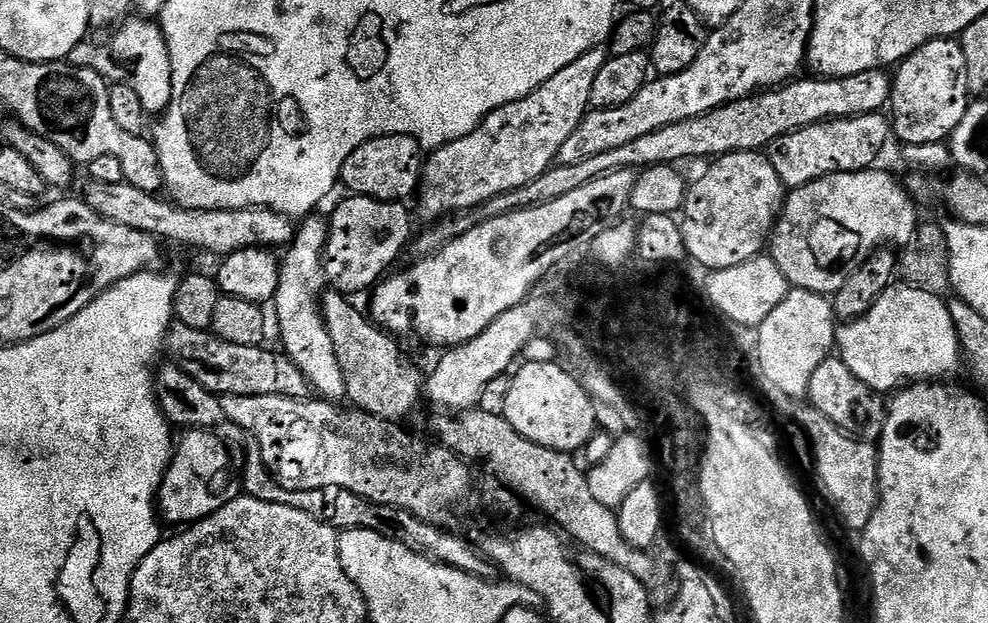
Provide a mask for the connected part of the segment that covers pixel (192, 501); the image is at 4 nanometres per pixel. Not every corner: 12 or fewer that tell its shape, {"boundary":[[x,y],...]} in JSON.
{"boundary":[[212,430],[179,437],[158,493],[195,524],[241,495]]}

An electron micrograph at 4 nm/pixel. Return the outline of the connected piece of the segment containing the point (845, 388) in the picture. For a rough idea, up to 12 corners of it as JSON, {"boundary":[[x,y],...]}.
{"boundary":[[844,360],[814,370],[807,399],[857,440],[879,441],[885,401]]}

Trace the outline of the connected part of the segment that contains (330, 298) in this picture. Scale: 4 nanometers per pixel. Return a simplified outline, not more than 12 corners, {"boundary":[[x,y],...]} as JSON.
{"boundary":[[322,296],[346,397],[400,422],[426,388],[389,333]]}

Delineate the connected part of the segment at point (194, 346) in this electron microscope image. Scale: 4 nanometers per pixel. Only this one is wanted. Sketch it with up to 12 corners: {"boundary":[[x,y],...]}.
{"boundary":[[176,322],[166,356],[217,396],[307,400],[279,351]]}

